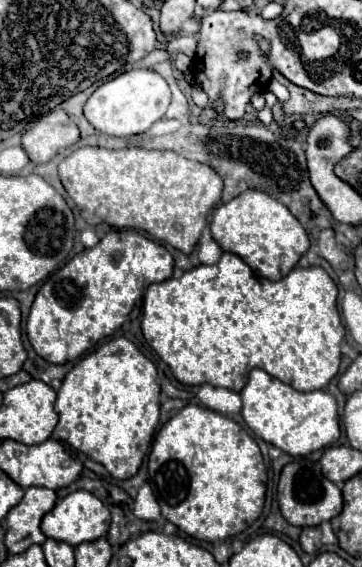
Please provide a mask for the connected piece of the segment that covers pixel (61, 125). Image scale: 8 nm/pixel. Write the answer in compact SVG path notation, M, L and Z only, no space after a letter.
M54 109L40 117L36 127L22 135L22 147L32 163L50 161L60 149L74 145L80 139L78 127L68 119L62 109Z

